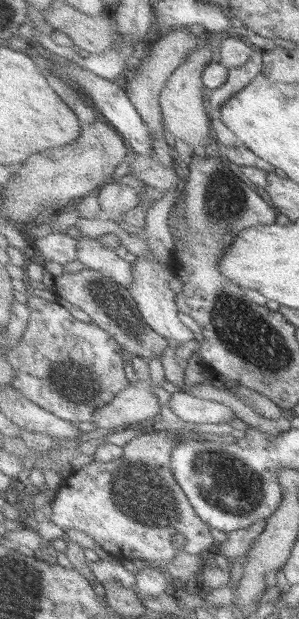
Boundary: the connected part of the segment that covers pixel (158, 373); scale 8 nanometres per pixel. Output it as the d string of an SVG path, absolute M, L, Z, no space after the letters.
M157 358L149 363L151 383L147 381L132 383L113 402L96 413L93 423L97 428L112 430L116 427L127 428L141 421L152 422L157 415L161 415L163 405L155 393L155 389L163 388L167 383L165 367L161 361L161 358Z

